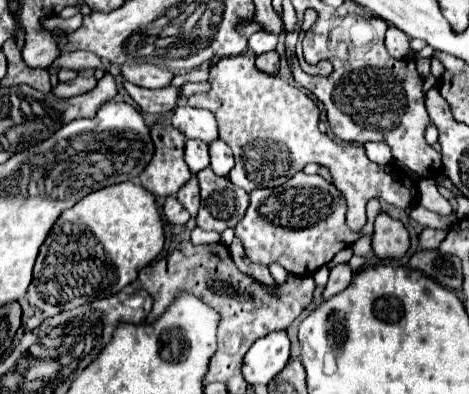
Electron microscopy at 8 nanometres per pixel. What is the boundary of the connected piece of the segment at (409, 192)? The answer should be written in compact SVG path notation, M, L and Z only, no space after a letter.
M245 52L239 56L227 56L221 58L215 66L209 68L209 80L211 84L209 92L201 92L201 94L193 94L187 98L187 106L191 108L205 108L211 110L219 122L219 138L225 140L233 154L235 154L235 168L229 172L229 180L243 188L245 192L251 192L255 188L273 188L273 186L281 186L285 184L293 174L297 174L299 170L303 170L305 164L319 164L329 168L333 184L347 198L347 226L351 230L361 230L367 221L366 204L377 196L381 196L383 200L387 200L387 204L397 206L401 210L407 210L411 206L417 204L419 200L419 192L417 186L413 182L413 178L399 166L395 164L387 164L387 166L379 166L375 162L371 162L365 155L363 145L348 144L341 146L335 144L327 134L319 132L319 108L317 104L299 88L287 84L285 80L277 78L277 76L265 76L255 68L255 54L253 52Z

